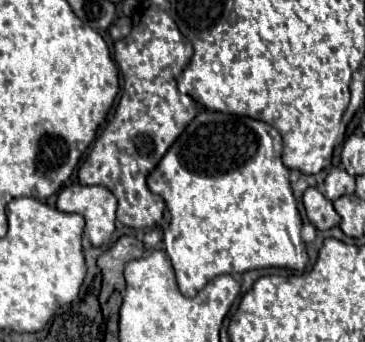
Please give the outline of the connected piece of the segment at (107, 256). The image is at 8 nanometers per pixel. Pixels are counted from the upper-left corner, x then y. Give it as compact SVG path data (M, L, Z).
M121 236L107 252L103 252L97 260L97 266L102 274L102 287L98 295L101 305L104 305L114 291L125 290L123 271L125 264L133 258L141 258L145 252L143 242L135 236Z

